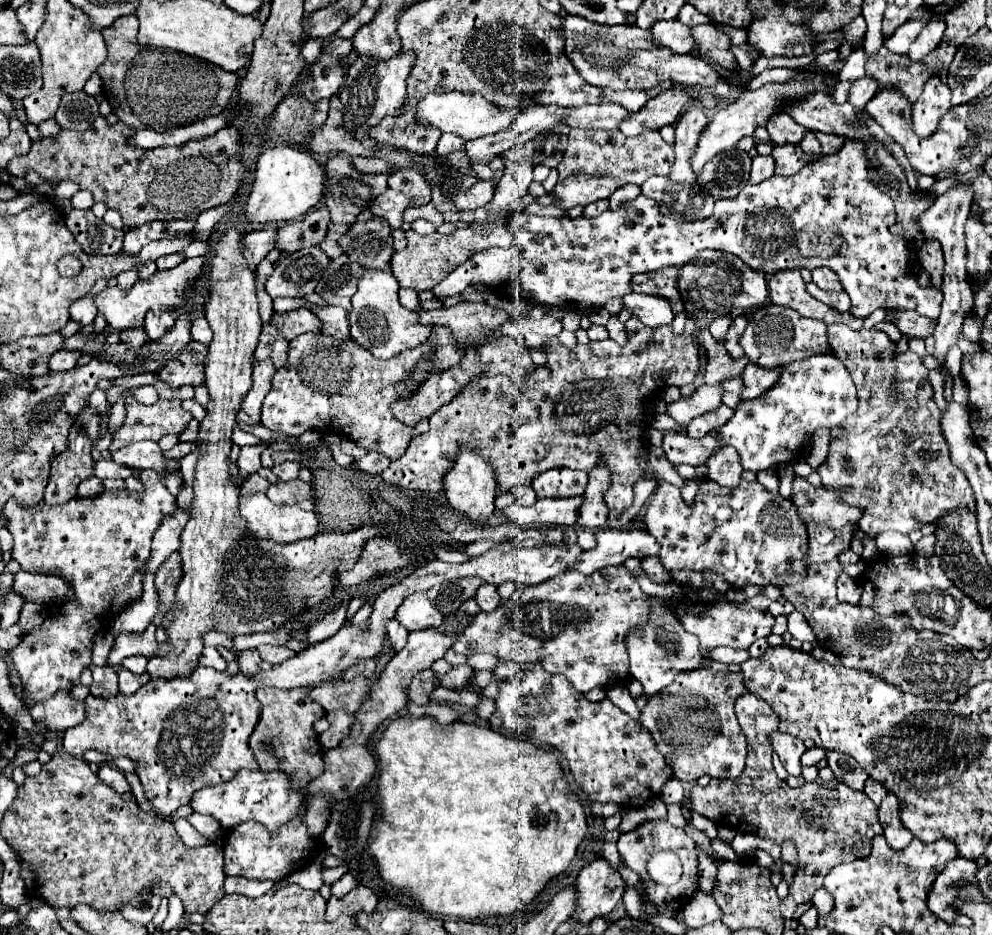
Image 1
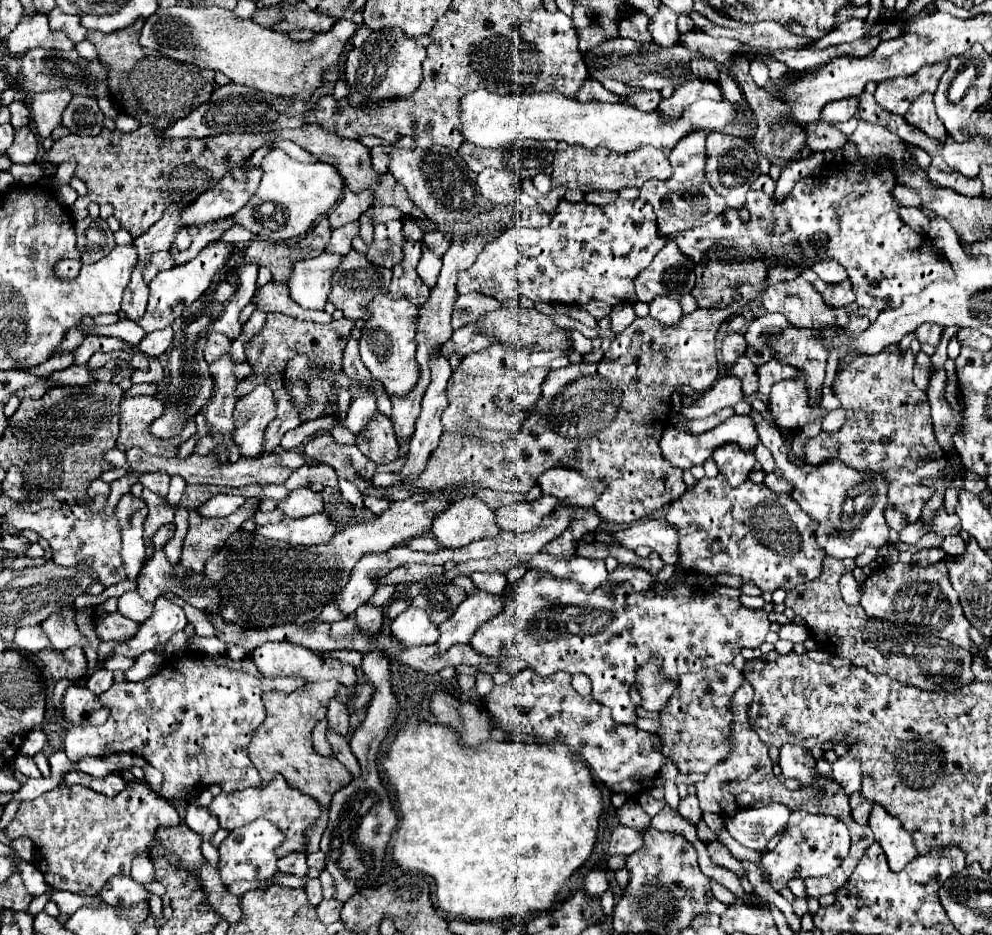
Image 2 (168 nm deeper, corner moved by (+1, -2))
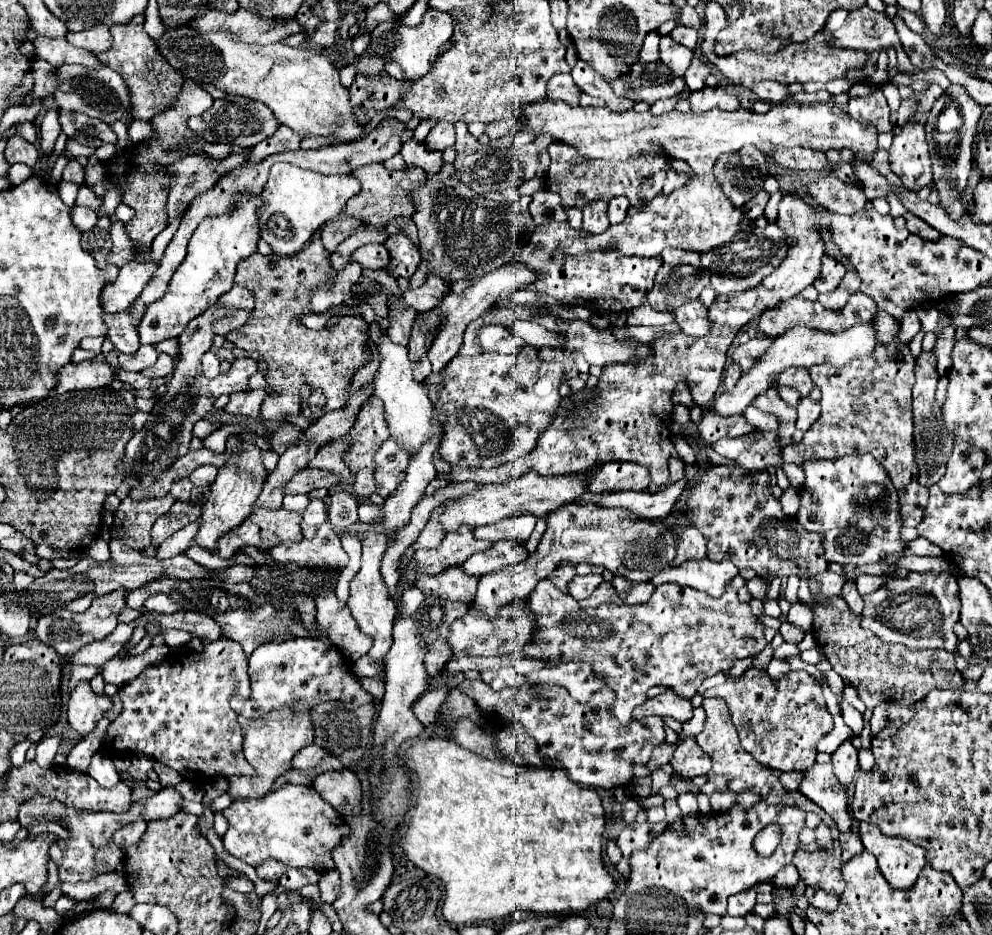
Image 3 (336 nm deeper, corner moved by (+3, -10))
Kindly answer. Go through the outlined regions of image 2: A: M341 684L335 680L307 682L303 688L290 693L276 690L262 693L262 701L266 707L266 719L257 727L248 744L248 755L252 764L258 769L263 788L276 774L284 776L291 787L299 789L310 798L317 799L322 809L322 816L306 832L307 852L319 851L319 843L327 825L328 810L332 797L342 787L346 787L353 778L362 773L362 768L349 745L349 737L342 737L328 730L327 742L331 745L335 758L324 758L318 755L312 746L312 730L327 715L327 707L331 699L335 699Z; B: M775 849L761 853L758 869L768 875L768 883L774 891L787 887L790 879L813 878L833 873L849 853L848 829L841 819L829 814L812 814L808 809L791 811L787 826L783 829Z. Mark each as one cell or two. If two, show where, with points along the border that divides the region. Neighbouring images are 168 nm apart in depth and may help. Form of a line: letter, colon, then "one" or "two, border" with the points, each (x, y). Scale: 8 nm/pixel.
A: two, border (334, 758), (345, 768), (352, 778)
B: one

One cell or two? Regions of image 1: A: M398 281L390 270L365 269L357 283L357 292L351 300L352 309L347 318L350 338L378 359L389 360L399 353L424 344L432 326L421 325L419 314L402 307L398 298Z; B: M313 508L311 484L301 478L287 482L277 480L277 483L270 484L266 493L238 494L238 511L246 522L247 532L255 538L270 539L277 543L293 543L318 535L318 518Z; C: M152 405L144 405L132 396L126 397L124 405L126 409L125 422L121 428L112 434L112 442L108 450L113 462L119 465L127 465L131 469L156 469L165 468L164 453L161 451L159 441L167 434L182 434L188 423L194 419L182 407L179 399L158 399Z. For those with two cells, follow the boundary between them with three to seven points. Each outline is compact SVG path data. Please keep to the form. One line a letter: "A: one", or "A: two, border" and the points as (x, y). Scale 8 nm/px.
A: one
B: two, border (266, 493), (275, 502), (297, 504), (303, 509), (311, 510)
C: two, border (157, 442), (144, 439), (118, 448), (110, 453)

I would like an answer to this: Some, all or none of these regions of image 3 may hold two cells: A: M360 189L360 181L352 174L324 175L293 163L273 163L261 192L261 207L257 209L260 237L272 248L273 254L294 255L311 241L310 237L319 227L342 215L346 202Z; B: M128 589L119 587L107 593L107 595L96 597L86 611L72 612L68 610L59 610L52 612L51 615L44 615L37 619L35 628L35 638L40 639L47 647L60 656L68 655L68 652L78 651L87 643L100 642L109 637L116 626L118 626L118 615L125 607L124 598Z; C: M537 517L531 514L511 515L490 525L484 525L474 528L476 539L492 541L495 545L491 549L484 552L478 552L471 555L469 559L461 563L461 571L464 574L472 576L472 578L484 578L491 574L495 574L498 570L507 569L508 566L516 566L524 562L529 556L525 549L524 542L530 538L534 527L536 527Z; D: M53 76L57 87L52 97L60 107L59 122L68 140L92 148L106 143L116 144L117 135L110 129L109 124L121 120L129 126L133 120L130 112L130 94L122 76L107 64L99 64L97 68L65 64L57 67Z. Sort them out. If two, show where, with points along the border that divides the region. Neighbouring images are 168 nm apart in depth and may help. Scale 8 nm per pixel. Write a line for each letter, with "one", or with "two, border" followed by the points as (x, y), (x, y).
A: one
B: one
C: two, border (495, 544), (503, 538), (509, 538), (523, 544)
D: two, border (60, 110), (79, 111), (99, 118), (108, 124)

